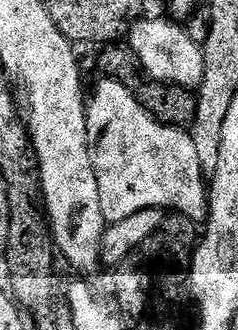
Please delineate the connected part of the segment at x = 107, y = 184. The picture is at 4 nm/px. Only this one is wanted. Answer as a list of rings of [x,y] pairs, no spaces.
[[[103,79],[103,82],[96,87],[95,94],[92,97],[90,94],[87,101],[87,141],[91,145],[91,162],[97,175],[97,187],[101,195],[103,217],[108,223],[114,223],[121,219],[129,219],[129,215],[137,215],[137,211],[145,211],[146,209],[174,210],[176,214],[185,216],[196,223],[206,222],[209,214],[209,181],[201,167],[201,159],[197,157],[197,147],[193,147],[193,139],[190,132],[183,127],[163,125],[135,98],[135,94],[130,93],[120,81]]]

